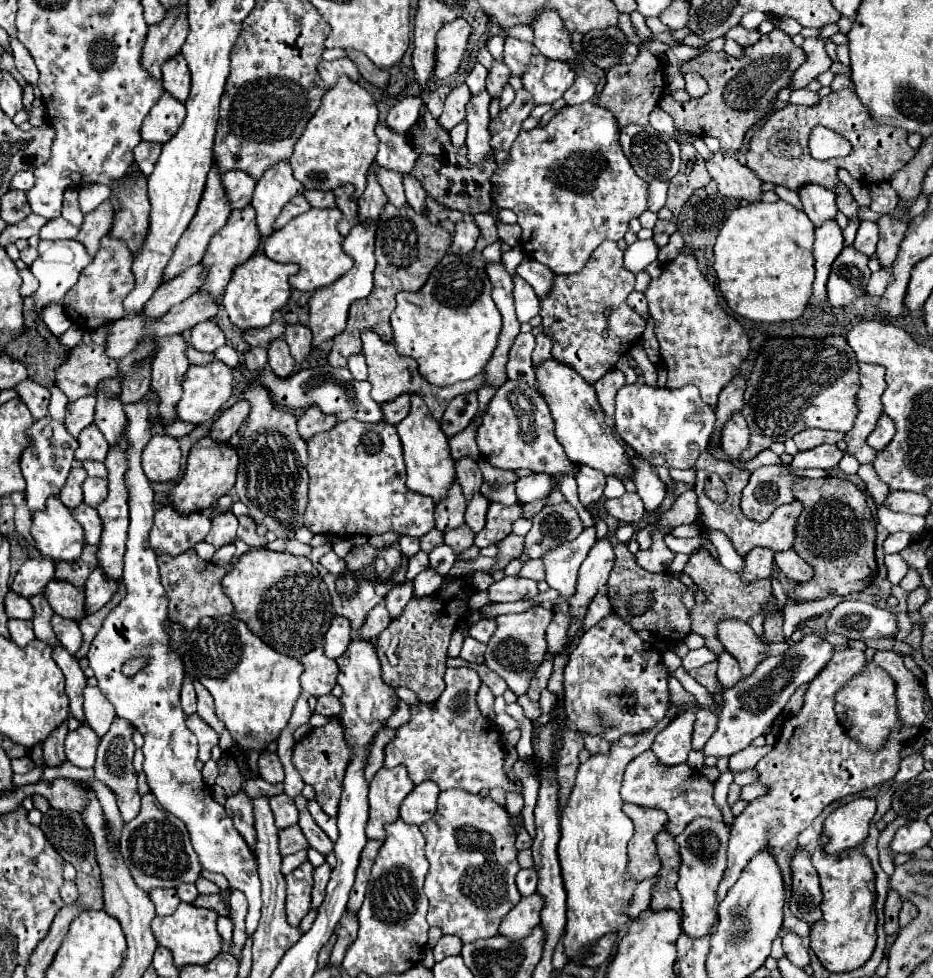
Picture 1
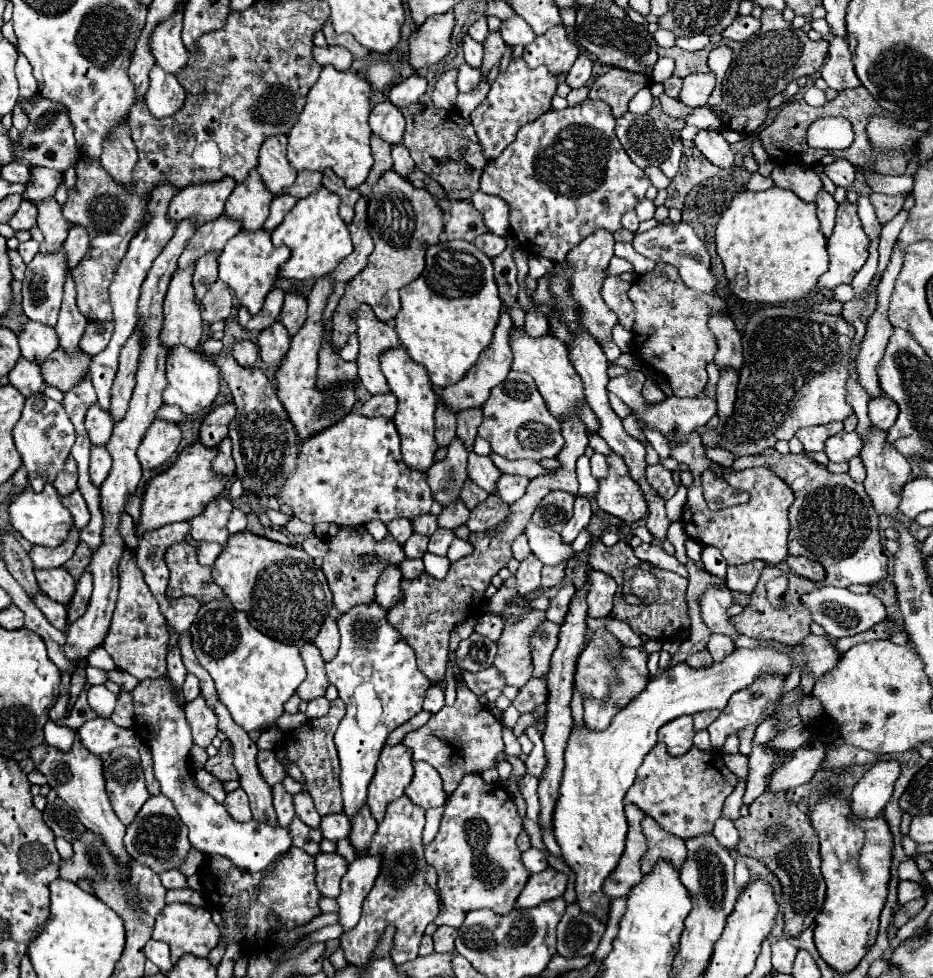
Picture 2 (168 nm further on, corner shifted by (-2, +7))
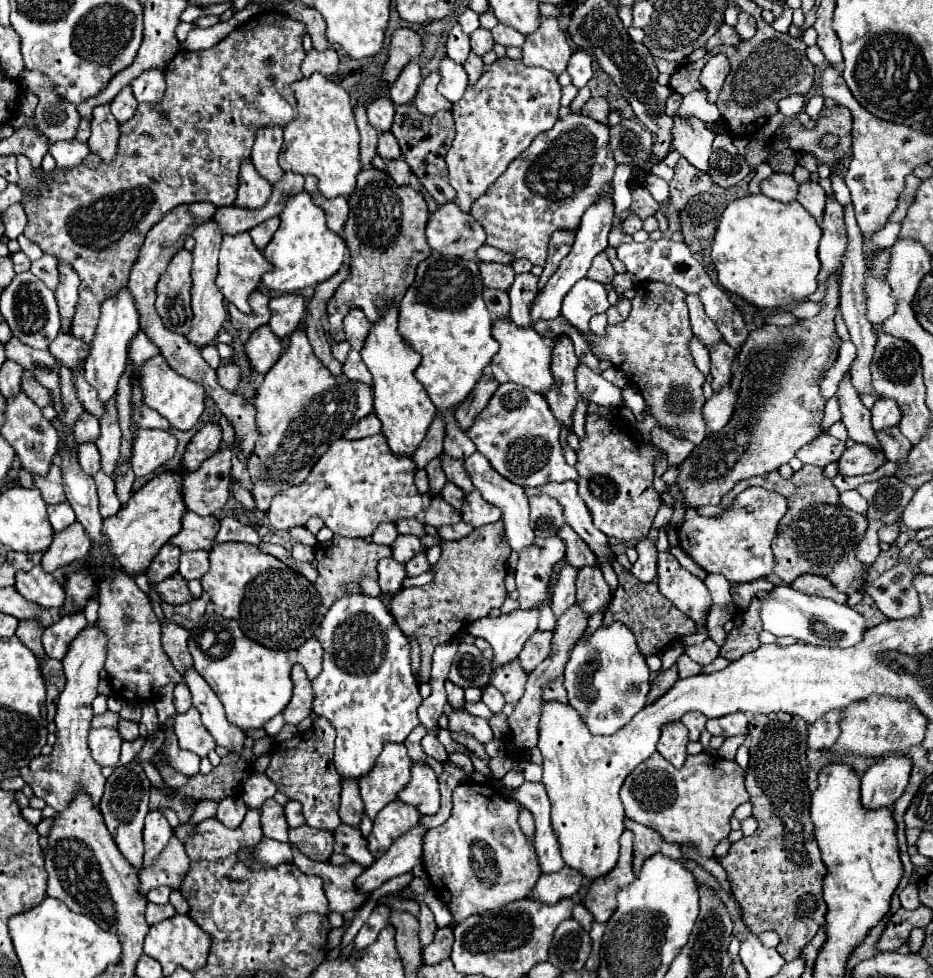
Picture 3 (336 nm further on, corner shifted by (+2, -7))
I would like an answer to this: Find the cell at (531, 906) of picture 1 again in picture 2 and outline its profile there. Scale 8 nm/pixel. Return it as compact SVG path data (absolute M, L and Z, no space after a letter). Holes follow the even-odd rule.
M546 868L544 872L538 872L538 874L532 874L528 884L524 886L522 894L518 896L518 906L520 908L532 908L532 906L538 906L554 896L562 896L564 890L566 890L566 882L568 882L568 876L564 872L558 872L554 868Z

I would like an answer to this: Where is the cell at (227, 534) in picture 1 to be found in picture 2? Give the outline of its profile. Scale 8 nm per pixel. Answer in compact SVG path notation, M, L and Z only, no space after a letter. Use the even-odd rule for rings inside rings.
M228 498L210 500L206 510L200 516L190 520L190 526L192 526L190 536L198 542L218 542L224 546L230 536L226 530L230 512L232 512L232 504Z

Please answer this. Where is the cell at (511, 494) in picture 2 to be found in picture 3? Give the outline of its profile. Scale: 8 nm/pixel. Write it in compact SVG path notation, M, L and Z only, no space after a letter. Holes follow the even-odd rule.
M474 490L472 494L466 496L466 502L462 506L462 520L470 522L474 526L484 526L490 522L496 522L502 518L502 512L496 510L496 506L490 506L480 494L478 490Z

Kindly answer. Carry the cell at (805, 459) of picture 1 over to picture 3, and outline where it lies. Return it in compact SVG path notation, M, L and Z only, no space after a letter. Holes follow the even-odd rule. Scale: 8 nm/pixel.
M854 444L844 450L842 458L838 460L838 472L844 476L856 476L856 474L870 474L878 470L886 458L882 458L880 452L870 450L864 444Z

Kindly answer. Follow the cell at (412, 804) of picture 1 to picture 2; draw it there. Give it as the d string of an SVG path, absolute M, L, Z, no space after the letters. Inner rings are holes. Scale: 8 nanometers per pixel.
M414 762L414 778L404 794L424 810L442 806L448 798L442 788L442 778L438 770L426 762Z

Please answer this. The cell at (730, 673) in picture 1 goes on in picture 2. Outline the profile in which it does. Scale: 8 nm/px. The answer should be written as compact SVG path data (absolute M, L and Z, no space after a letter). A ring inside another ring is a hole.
M712 634L706 648L708 648L708 652L712 654L714 660L722 660L722 658L726 658L726 656L734 650L734 642L732 642L730 636L724 636L724 634Z

